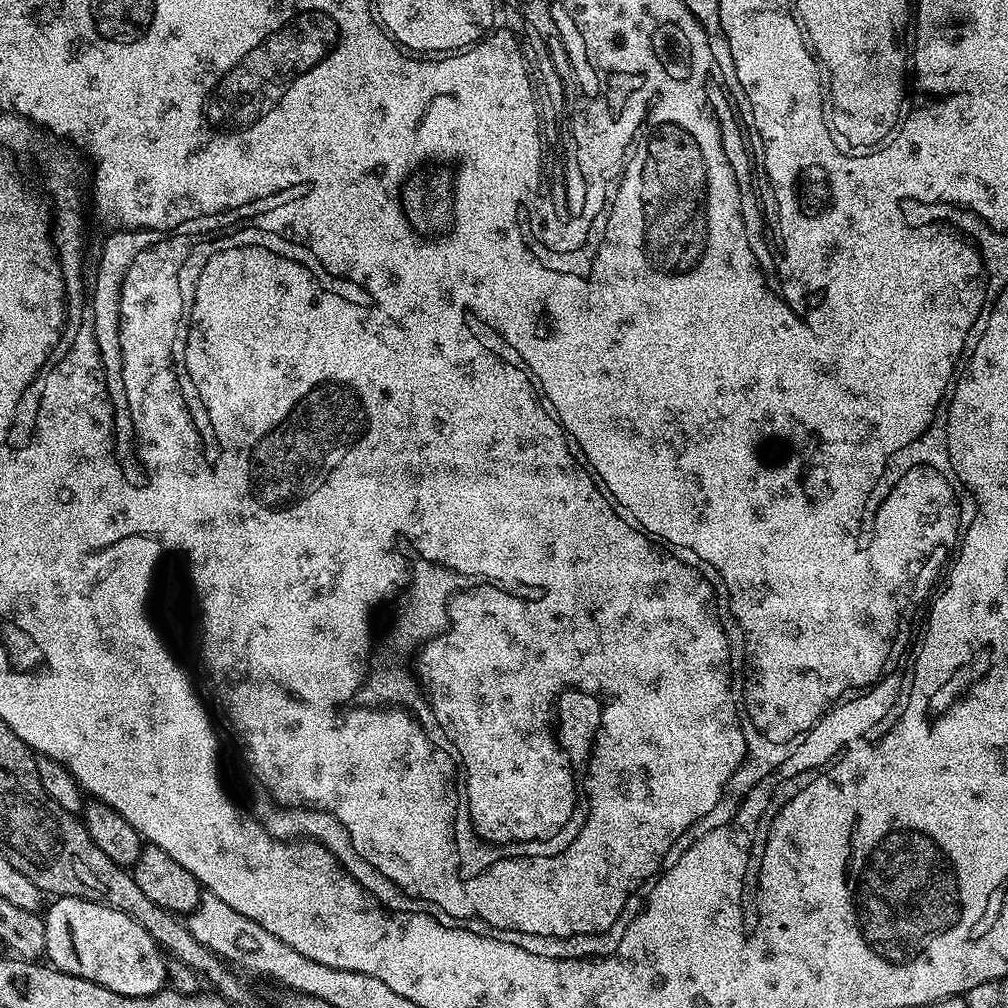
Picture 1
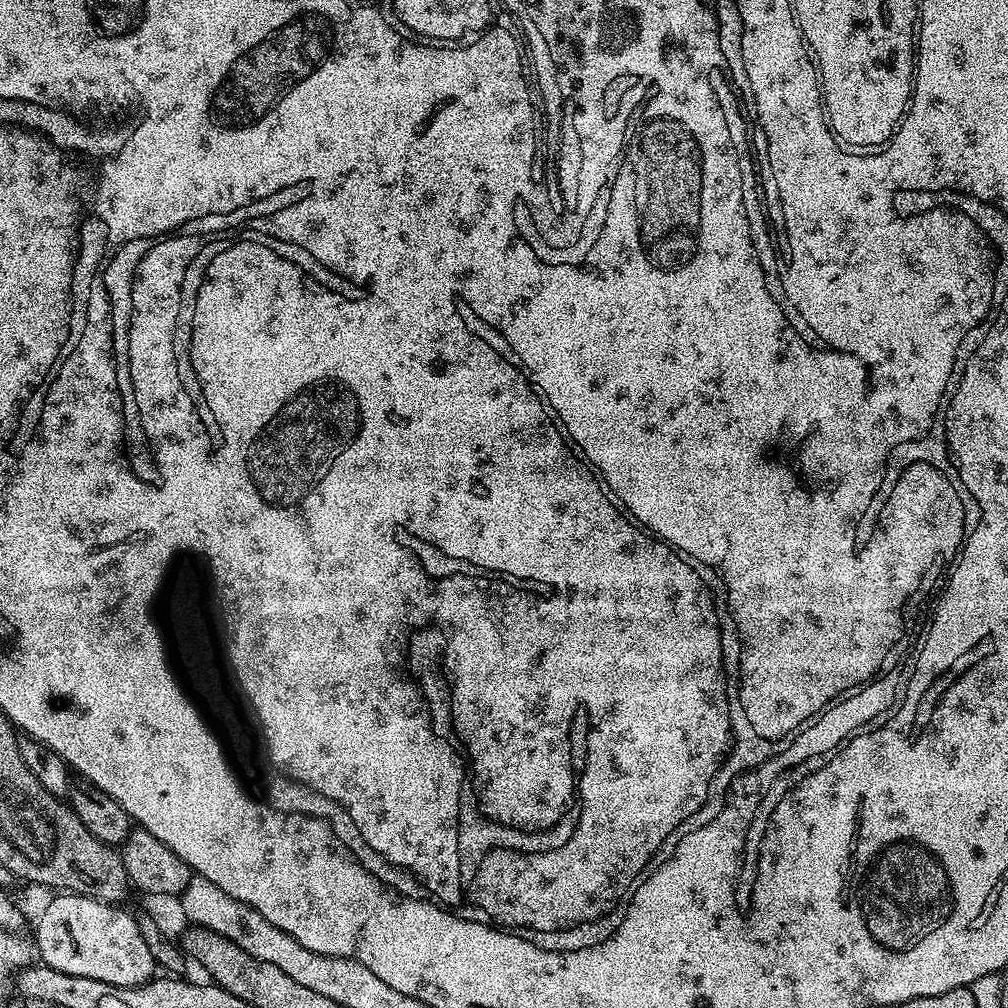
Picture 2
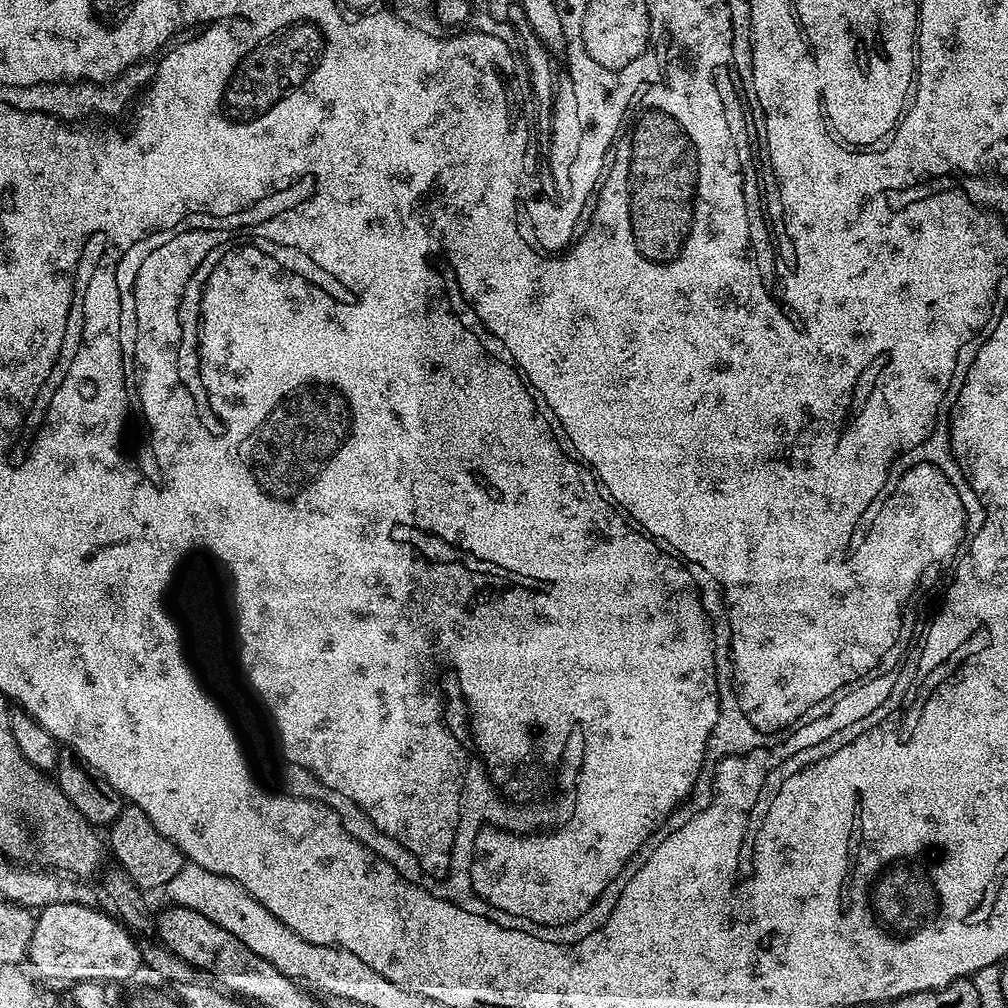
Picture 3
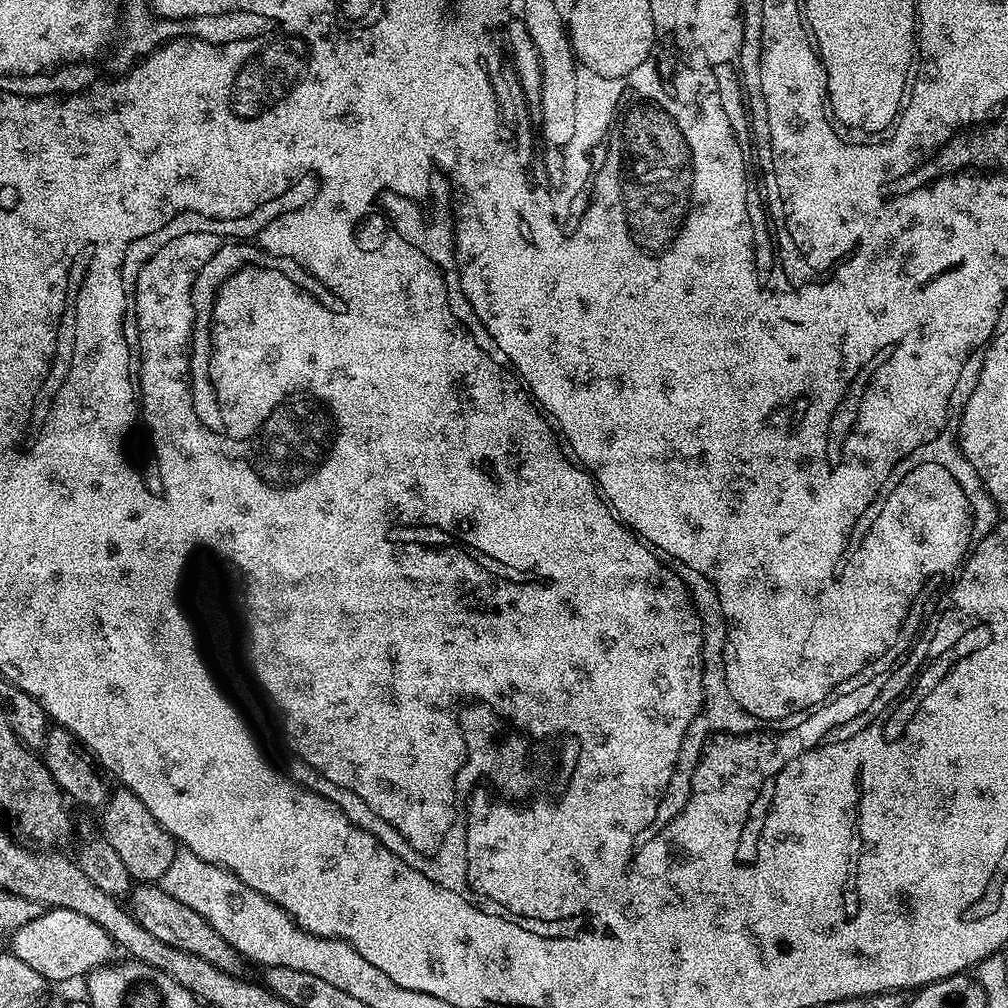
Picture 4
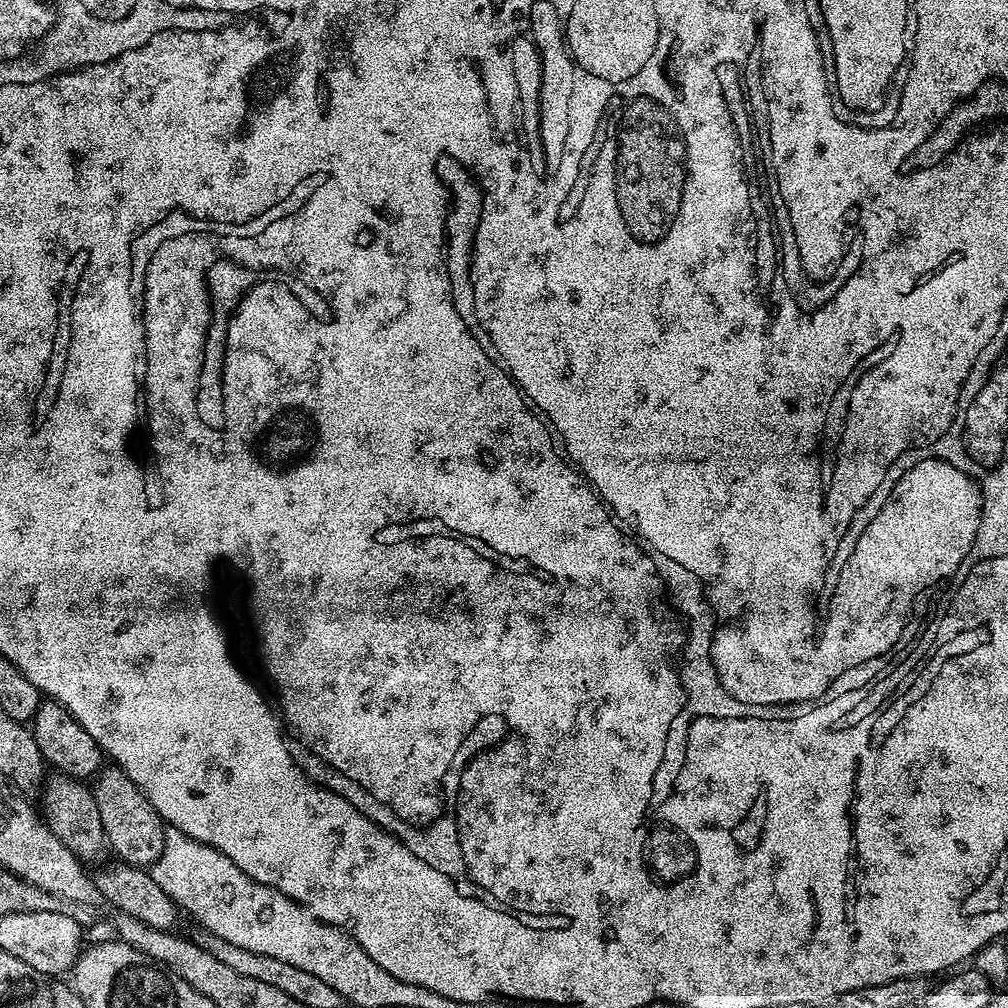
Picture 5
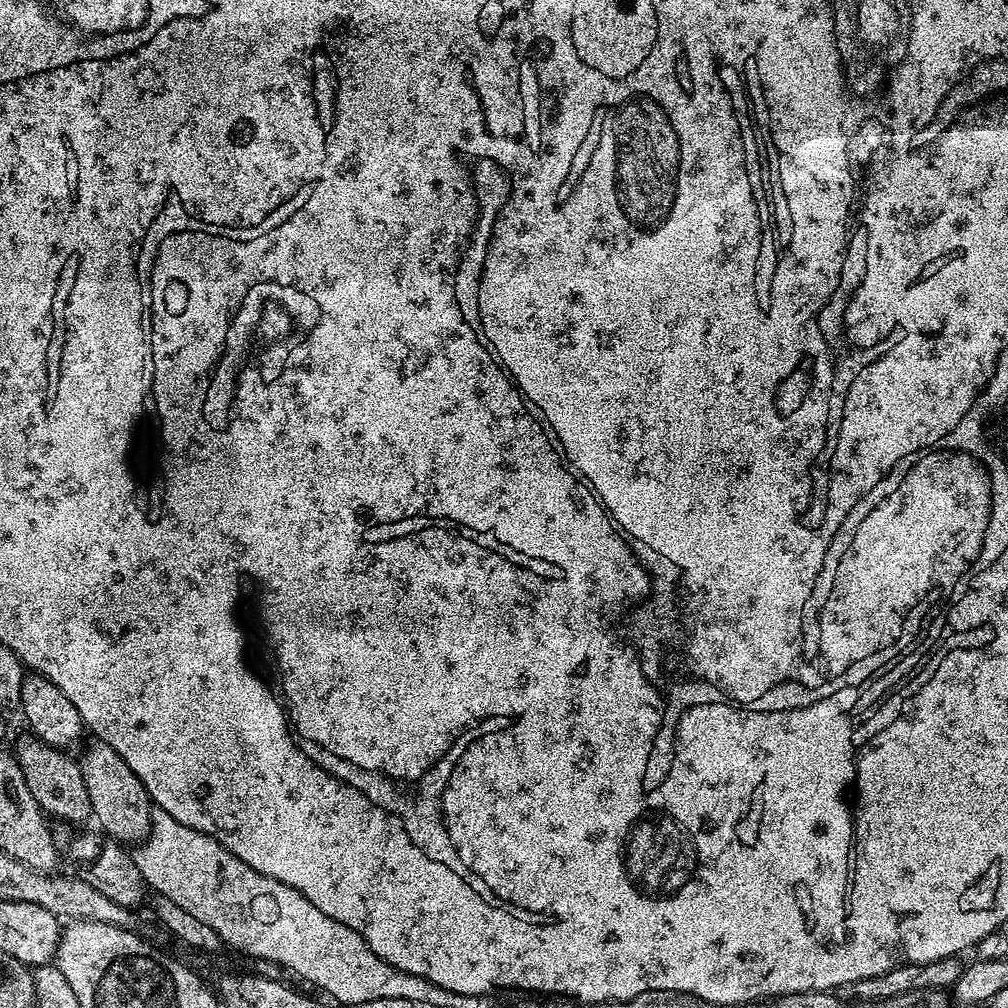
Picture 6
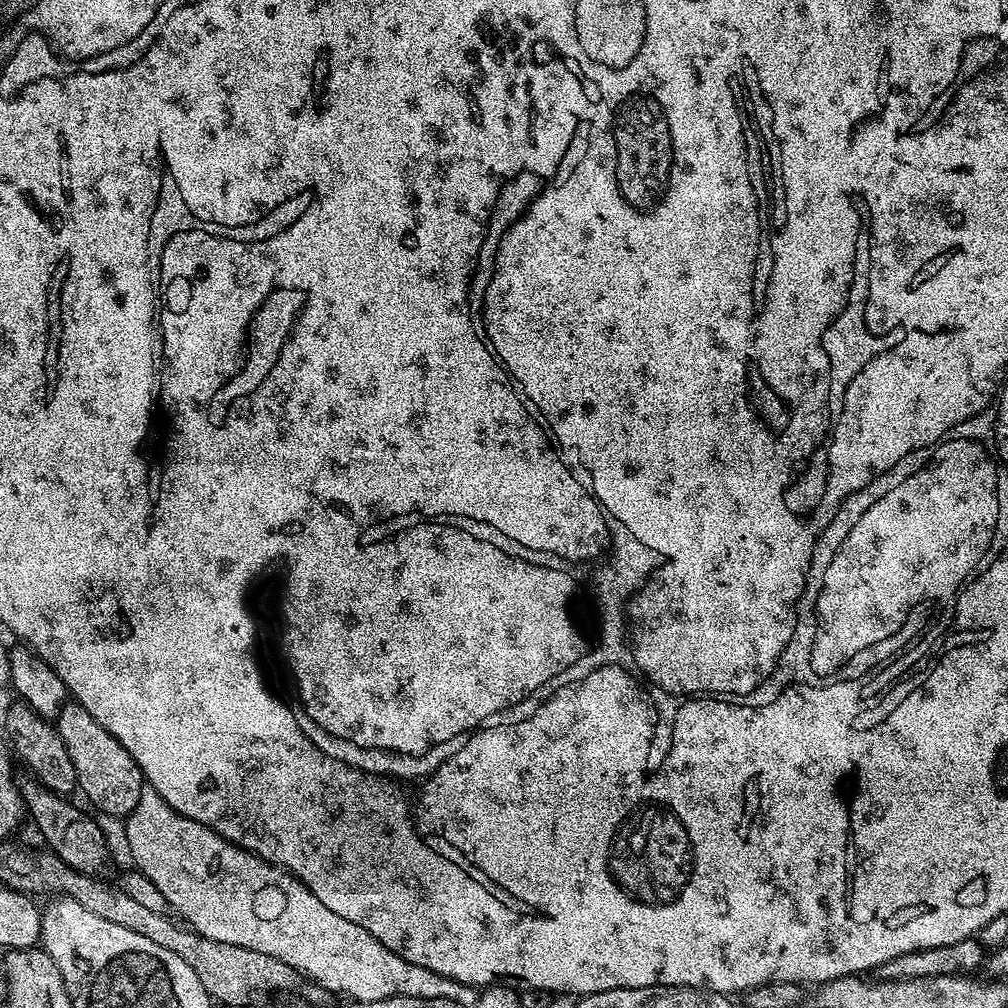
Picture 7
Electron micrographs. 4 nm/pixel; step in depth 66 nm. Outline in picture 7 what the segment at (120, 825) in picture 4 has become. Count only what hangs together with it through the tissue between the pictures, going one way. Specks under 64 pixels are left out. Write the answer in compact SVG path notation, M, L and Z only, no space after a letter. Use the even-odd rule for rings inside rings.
M69 702L56 716L54 721L56 732L66 746L66 754L70 754L70 762L74 762L77 789L97 808L108 816L127 818L138 806L138 798L142 798L146 787L138 762L130 758L130 750L106 730L106 726L98 726L94 718L82 705Z

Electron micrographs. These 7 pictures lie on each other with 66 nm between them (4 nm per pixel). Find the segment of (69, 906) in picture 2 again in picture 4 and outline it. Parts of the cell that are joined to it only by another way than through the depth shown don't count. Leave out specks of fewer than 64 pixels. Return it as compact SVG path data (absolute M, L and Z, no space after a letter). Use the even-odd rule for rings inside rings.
M48 908L41 916L12 933L10 951L13 956L26 962L30 970L38 970L38 974L50 982L57 982L72 980L75 976L87 977L95 968L109 963L113 959L114 945L110 934L106 934L98 922L90 922L90 918L74 914L74 910Z

